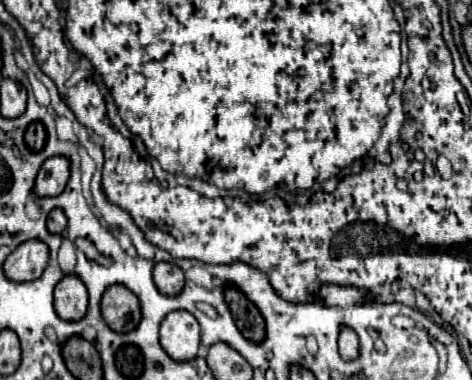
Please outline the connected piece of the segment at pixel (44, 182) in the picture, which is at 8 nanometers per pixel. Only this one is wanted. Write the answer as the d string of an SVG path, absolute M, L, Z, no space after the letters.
M61 156L47 158L35 178L33 192L39 198L45 196L59 196L69 180L69 160Z

